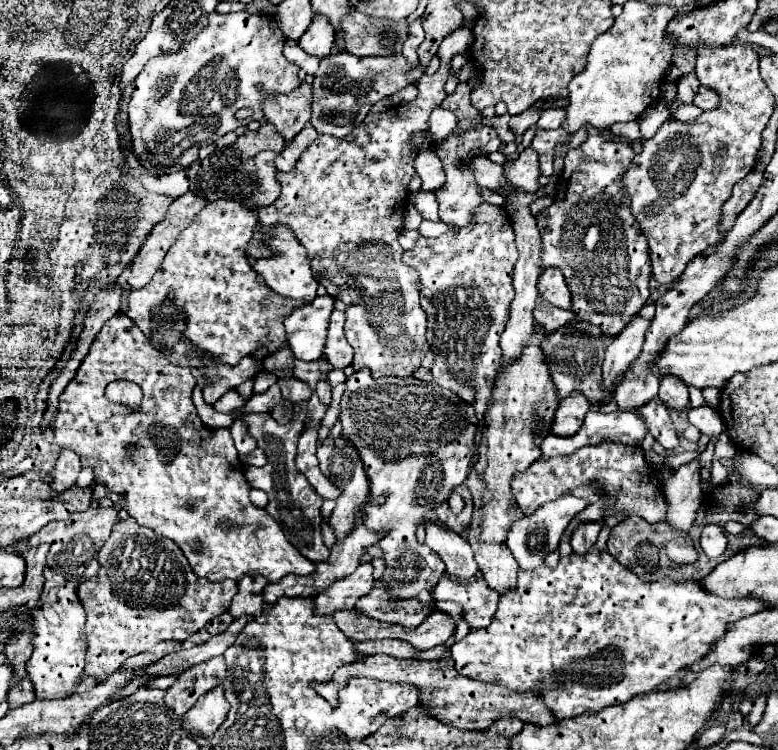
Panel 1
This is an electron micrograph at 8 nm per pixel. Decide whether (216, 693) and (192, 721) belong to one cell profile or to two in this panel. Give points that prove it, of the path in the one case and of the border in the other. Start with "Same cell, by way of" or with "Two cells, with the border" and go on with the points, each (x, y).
Same cell, by way of (208, 709)

